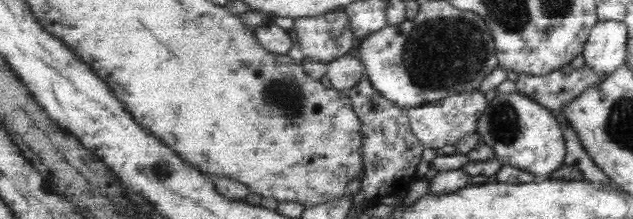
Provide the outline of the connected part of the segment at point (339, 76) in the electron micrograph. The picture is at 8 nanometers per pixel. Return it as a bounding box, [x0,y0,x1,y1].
[326,52,363,91]

